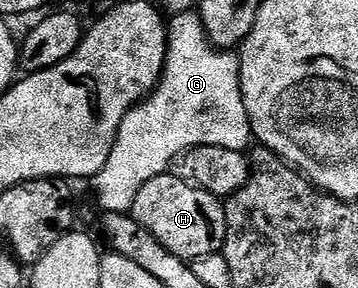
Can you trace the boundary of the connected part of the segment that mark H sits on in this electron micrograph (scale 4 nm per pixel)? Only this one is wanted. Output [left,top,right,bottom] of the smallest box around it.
[130,171,227,263]

